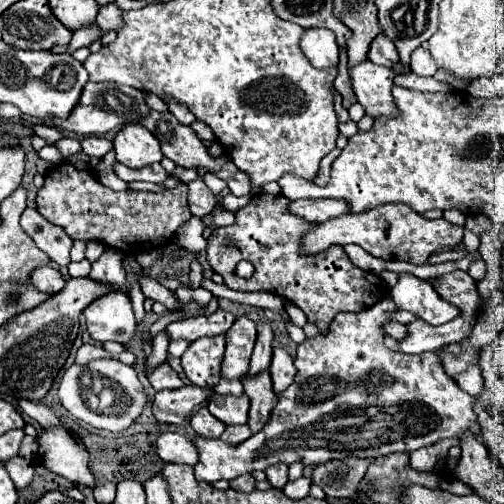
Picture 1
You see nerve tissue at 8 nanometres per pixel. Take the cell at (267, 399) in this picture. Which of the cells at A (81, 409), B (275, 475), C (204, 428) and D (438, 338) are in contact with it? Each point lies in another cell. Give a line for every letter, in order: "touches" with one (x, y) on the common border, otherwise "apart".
A: apart
B: apart
C: apart
D: apart

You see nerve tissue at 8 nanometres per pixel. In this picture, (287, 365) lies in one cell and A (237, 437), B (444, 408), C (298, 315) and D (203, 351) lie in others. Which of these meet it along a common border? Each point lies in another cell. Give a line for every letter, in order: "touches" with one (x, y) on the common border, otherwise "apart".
A: apart
B: touches (294, 376)
C: apart
D: apart

